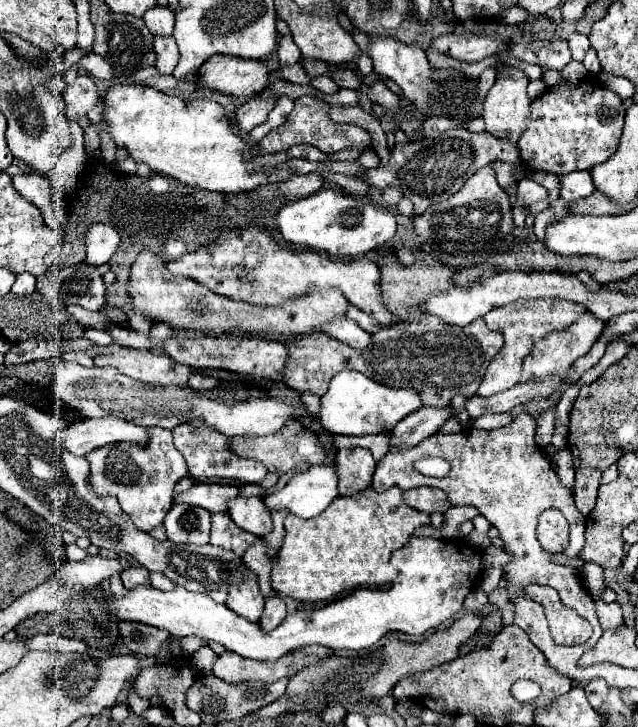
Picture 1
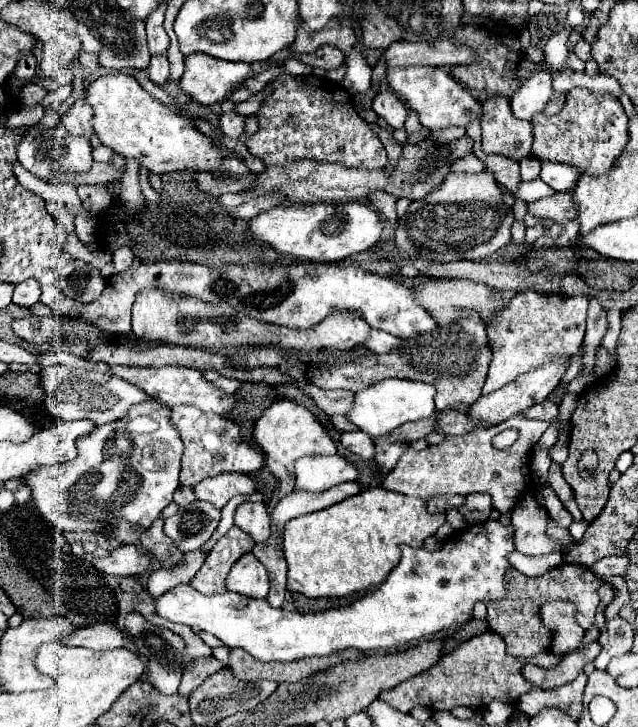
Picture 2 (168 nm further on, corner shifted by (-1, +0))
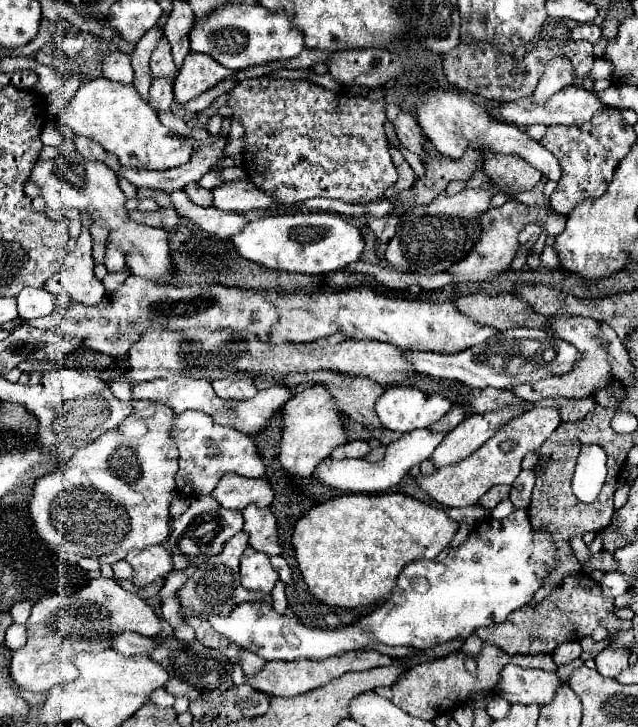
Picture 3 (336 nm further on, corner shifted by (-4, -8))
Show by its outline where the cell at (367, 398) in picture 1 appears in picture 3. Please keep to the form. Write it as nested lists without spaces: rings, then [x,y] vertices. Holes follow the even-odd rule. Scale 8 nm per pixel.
[[[417,387],[387,389],[375,405],[381,423],[399,433],[429,427],[449,413],[451,407],[453,403],[447,397],[439,393],[429,395]]]

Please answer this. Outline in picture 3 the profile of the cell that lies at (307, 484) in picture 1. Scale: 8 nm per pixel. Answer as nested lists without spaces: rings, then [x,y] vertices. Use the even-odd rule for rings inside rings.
[[[413,429],[405,433],[401,439],[393,441],[387,445],[385,457],[381,461],[369,463],[365,459],[325,459],[317,465],[315,477],[329,487],[341,489],[341,491],[351,491],[351,493],[385,493],[393,485],[397,485],[413,465],[419,465],[421,461],[429,459],[435,447],[445,439],[445,433],[435,433],[431,429]]]

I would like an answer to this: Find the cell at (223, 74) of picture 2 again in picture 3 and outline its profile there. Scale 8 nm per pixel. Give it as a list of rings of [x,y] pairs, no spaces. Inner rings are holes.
[[[189,53],[183,65],[177,71],[173,81],[173,93],[179,103],[191,101],[193,97],[201,95],[203,91],[215,87],[221,79],[231,77],[233,71],[217,63],[211,55],[205,53]]]

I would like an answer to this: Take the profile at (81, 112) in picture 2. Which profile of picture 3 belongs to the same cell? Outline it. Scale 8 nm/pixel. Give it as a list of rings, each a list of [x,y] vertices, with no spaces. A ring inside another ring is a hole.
[[[75,137],[75,149],[87,161],[101,161],[103,163],[107,159],[107,151],[87,137]]]

